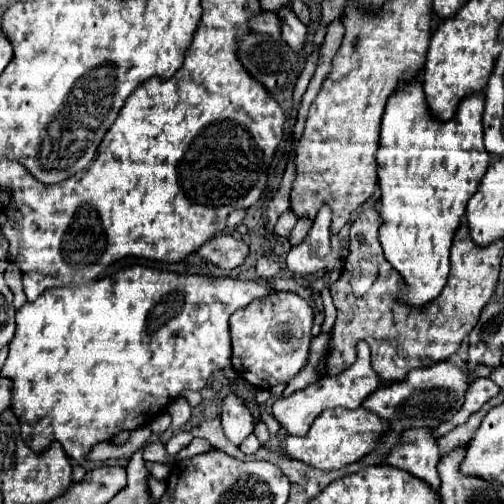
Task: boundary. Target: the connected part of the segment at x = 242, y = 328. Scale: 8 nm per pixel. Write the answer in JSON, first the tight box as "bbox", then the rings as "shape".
{"bbox":[230,291,314,389],"shape":[[[274,291],[272,295],[234,311],[230,317],[234,371],[258,389],[270,389],[278,383],[292,381],[306,365],[312,321],[314,313],[310,305],[300,295],[286,291]]]}

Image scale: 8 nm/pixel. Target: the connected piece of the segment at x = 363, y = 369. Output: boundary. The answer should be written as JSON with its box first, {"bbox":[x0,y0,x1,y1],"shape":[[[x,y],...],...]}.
{"bbox":[272,343,380,435],"shape":[[[358,343],[358,359],[352,367],[344,369],[340,375],[334,377],[322,377],[318,383],[308,385],[302,391],[296,391],[290,397],[278,397],[272,405],[272,415],[276,421],[288,431],[288,435],[304,435],[306,429],[310,429],[312,421],[324,411],[334,407],[346,407],[346,409],[358,409],[364,399],[374,393],[380,387],[380,379],[372,373],[370,365],[370,351],[366,343]]]}

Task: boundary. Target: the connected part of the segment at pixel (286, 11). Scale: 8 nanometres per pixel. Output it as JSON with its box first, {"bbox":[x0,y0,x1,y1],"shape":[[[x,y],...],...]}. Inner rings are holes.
{"bbox":[276,7,308,51],"shape":[[[280,7],[276,13],[280,17],[280,29],[284,41],[294,51],[302,51],[302,47],[306,45],[306,31],[308,31],[306,25],[296,17],[296,13],[290,7]]]}

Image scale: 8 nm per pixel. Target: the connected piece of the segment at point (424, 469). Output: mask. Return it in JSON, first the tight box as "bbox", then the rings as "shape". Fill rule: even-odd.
{"bbox":[388,428,440,493],"shape":[[[412,428],[405,432],[408,437],[401,439],[390,451],[388,465],[408,471],[410,475],[428,483],[434,493],[438,493],[440,477],[436,465],[440,461],[440,451],[436,439],[430,435],[432,428]]]}

